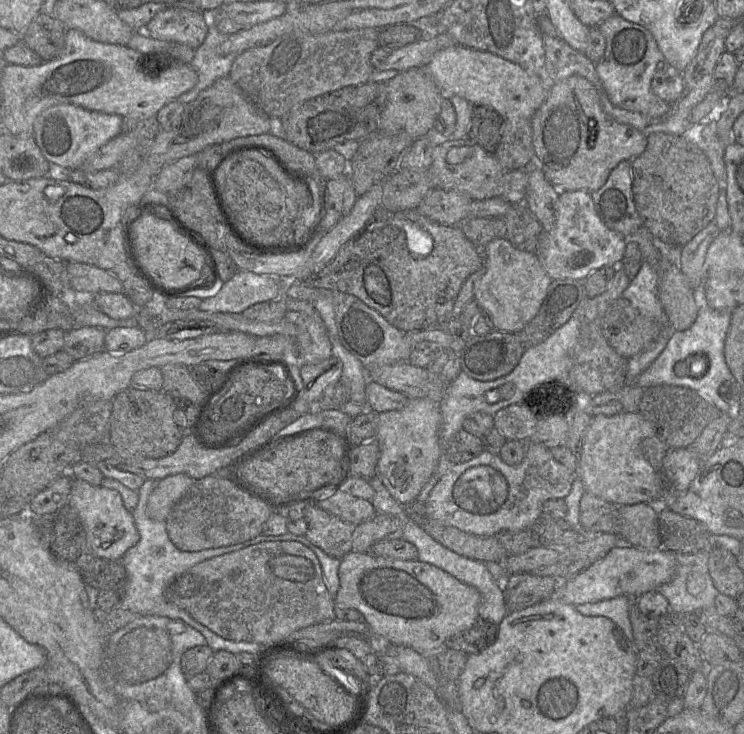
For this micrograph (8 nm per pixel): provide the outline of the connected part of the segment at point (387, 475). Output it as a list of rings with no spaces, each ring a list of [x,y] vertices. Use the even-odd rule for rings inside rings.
[[[429,398],[410,399],[400,410],[378,414],[374,437],[380,448],[377,476],[397,502],[414,502],[434,474],[442,455],[438,436],[441,422],[440,403]]]

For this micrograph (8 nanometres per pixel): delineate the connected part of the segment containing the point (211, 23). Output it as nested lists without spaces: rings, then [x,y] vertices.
[[[218,11],[208,15],[208,34],[201,46],[195,50],[191,62],[198,75],[198,81],[191,90],[177,98],[184,105],[194,101],[203,90],[211,86],[219,78],[228,76],[233,61],[239,55],[221,56],[217,53],[217,48],[230,36],[224,35],[218,30],[217,22],[219,17]]]

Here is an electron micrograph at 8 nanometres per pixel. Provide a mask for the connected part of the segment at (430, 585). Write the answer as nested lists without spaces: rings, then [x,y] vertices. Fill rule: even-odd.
[[[351,551],[341,559],[338,575],[337,607],[358,610],[379,641],[406,646],[423,656],[436,656],[449,637],[469,630],[479,618],[479,591],[429,563]]]

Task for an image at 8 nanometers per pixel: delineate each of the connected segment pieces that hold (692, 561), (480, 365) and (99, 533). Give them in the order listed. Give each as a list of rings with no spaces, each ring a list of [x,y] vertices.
[[[675,552],[675,558],[677,565],[674,576],[656,590],[668,600],[669,613],[680,616],[714,606],[719,592],[709,574],[709,553]]]
[[[510,332],[473,334],[459,354],[461,369],[479,381],[495,380],[511,373],[525,351],[526,347]]]
[[[73,478],[69,505],[78,513],[88,546],[96,556],[107,560],[120,560],[139,542],[140,535],[133,514],[126,509],[118,491],[103,486],[93,486],[86,481]]]

